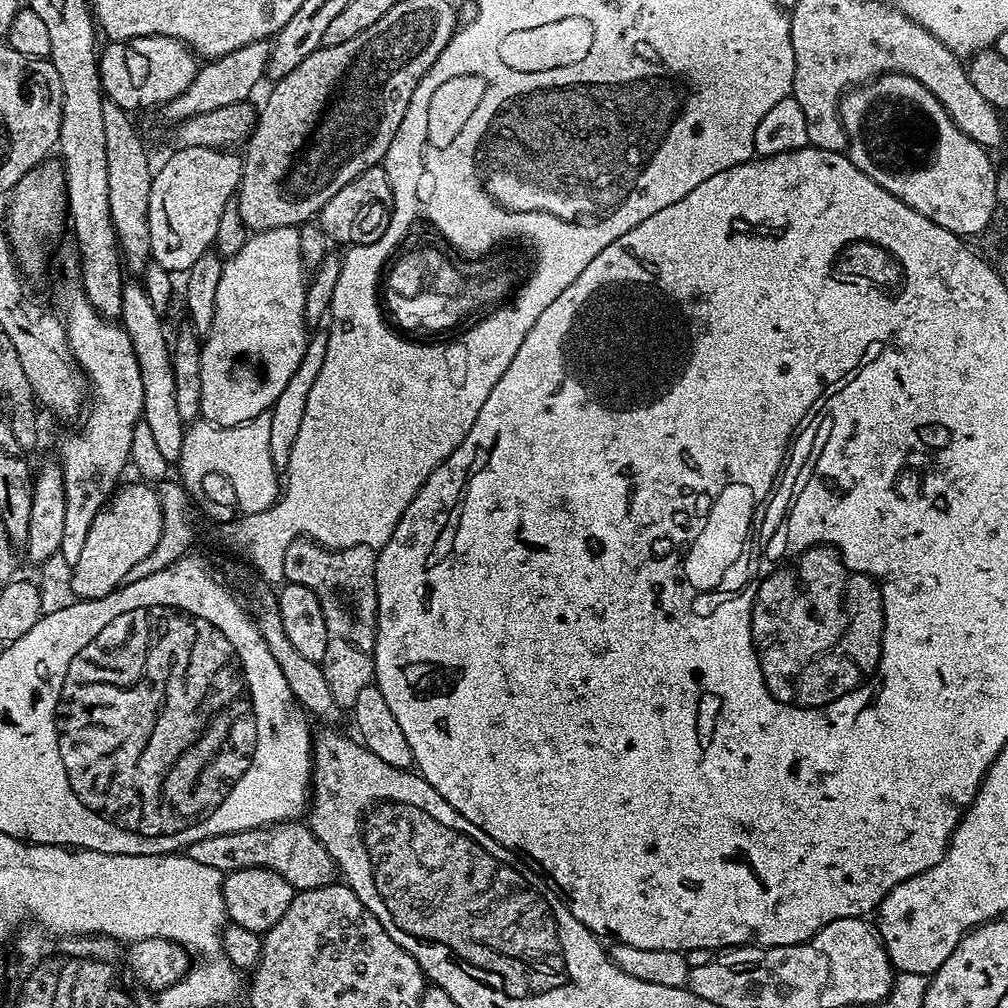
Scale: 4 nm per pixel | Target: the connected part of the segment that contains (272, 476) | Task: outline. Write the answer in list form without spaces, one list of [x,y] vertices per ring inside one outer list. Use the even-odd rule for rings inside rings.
[[[271,411],[229,428],[220,428],[203,418],[191,421],[184,429],[182,454],[178,461],[178,476],[184,487],[195,489],[207,472],[222,474],[233,484],[238,494],[236,508],[242,510],[244,516],[266,511],[282,491],[281,477],[276,474],[270,456],[270,420]]]

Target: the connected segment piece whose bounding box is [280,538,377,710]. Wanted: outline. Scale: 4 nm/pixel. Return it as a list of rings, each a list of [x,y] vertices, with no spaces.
[[[297,538],[286,546],[286,554],[280,563],[283,579],[289,584],[306,586],[318,598],[322,606],[322,618],[326,618],[326,654],[322,667],[326,682],[330,685],[330,694],[341,710],[350,710],[354,706],[358,693],[373,683],[374,642],[376,641],[376,554],[377,549],[370,546],[350,546],[349,548],[323,548],[307,538]]]

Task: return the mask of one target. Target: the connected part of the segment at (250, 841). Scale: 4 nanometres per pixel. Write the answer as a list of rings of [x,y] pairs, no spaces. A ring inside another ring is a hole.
[[[304,822],[268,824],[264,828],[238,830],[232,834],[214,834],[212,838],[202,838],[202,842],[191,844],[186,849],[186,855],[194,858],[194,862],[214,866],[214,870],[225,874],[247,868],[274,870],[274,874],[282,874],[282,878],[290,882],[293,890],[326,886],[333,883],[338,876],[330,850],[322,846],[320,839]]]

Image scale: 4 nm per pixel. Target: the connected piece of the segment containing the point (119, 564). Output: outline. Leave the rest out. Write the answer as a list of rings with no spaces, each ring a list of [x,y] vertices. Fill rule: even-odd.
[[[144,482],[130,486],[123,485],[113,493],[104,508],[94,516],[93,525],[86,534],[86,541],[81,556],[72,567],[72,590],[77,599],[97,600],[106,594],[115,592],[135,571],[138,562],[146,558],[158,544],[162,532],[162,510],[160,498],[155,489]]]

